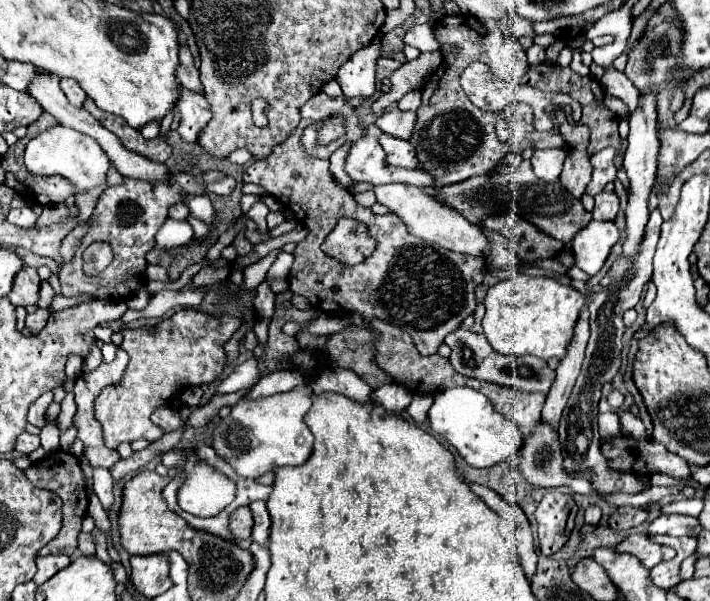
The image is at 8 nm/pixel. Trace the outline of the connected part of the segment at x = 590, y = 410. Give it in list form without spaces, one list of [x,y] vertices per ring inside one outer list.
[[[659,210],[651,212],[651,218],[645,226],[645,236],[643,236],[643,244],[641,250],[637,254],[635,260],[627,260],[627,258],[619,258],[613,266],[611,266],[611,284],[605,286],[601,292],[593,294],[593,300],[589,304],[589,312],[591,312],[591,338],[585,350],[585,362],[581,368],[581,374],[575,382],[575,388],[569,396],[569,402],[565,406],[565,414],[561,416],[559,422],[559,440],[561,440],[561,454],[563,454],[563,468],[565,472],[571,476],[575,472],[587,474],[587,480],[591,484],[591,488],[599,494],[609,494],[609,492],[629,492],[629,494],[637,494],[647,490],[651,484],[643,484],[641,480],[637,480],[637,476],[633,474],[609,474],[609,468],[605,466],[605,458],[601,458],[601,436],[597,432],[597,404],[601,398],[601,386],[605,382],[611,382],[611,378],[617,374],[619,364],[621,364],[621,336],[625,332],[623,326],[623,314],[627,308],[633,308],[643,294],[643,286],[651,280],[651,272],[653,272],[653,254],[655,254],[655,246],[659,240],[659,228],[661,228],[661,214]]]

